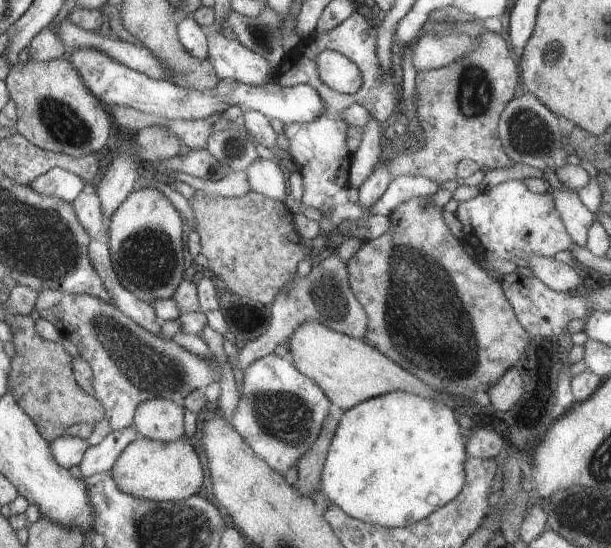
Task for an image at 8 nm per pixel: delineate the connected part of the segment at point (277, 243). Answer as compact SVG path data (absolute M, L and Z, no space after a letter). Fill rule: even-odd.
M253 190L238 197L222 197L197 191L191 198L192 209L196 214L196 229L200 234L201 254L208 260L207 274L223 280L225 286L239 294L241 298L256 300L270 308L280 291L297 274L297 266L312 254L313 240L303 240L293 226L293 218L281 200L275 200Z

